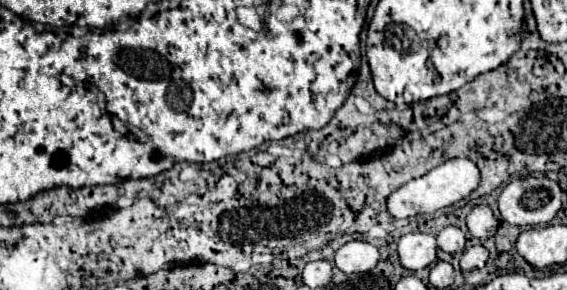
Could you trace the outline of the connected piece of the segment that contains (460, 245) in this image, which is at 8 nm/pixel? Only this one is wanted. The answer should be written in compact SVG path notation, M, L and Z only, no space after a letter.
M448 226L438 234L438 248L444 252L462 252L466 244L466 236L460 228L456 226Z

